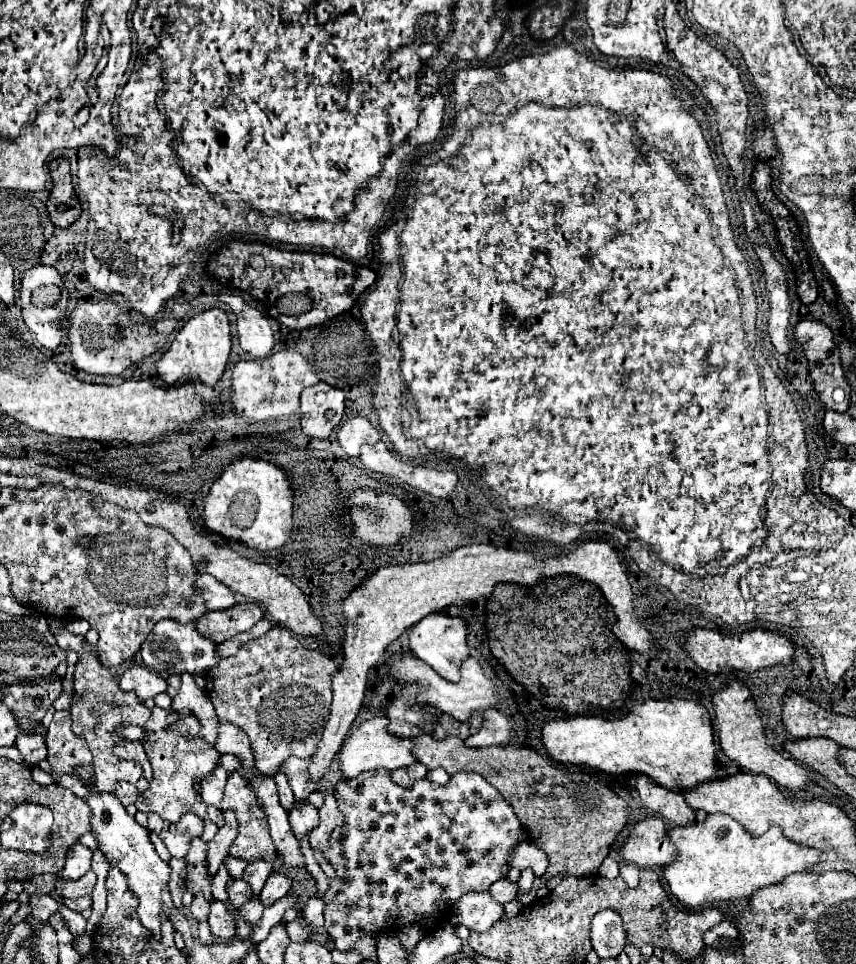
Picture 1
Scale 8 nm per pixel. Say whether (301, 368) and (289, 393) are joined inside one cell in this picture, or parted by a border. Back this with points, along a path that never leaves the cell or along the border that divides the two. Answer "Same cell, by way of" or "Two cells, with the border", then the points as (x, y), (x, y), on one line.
Same cell, by way of (291, 381)

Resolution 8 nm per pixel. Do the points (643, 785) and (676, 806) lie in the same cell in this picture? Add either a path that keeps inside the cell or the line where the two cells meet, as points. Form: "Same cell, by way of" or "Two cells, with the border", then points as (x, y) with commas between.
Same cell, by way of (647, 800), (672, 803)

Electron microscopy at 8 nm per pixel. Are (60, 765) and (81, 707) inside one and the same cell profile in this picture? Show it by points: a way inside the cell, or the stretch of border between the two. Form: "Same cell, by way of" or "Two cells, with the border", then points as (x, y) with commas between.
Two cells, with the border (69, 711), (72, 720), (72, 731), (83, 737), (86, 743), (88, 743), (93, 757), (91, 766)

